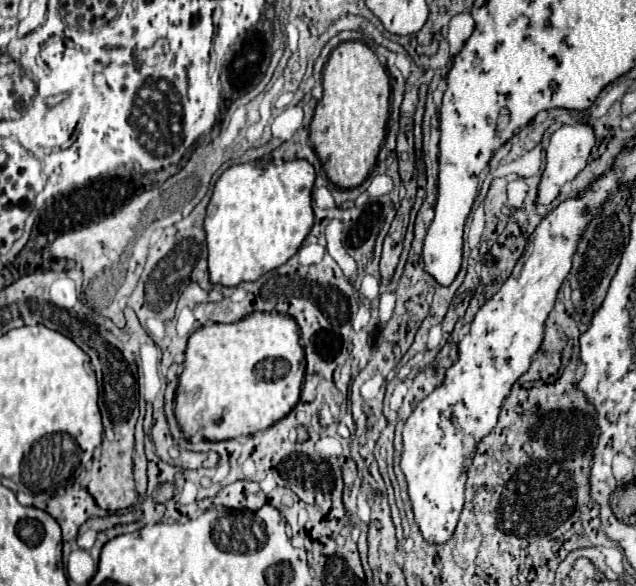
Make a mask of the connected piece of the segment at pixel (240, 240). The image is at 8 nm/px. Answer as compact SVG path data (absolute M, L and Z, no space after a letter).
M292 160L268 166L256 164L236 164L230 166L216 182L212 200L206 208L206 240L208 240L208 270L210 282L214 286L238 286L240 282L254 282L266 272L286 264L302 246L304 238L314 226L312 212L312 186L314 186L314 166L308 160Z

